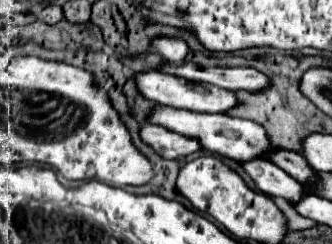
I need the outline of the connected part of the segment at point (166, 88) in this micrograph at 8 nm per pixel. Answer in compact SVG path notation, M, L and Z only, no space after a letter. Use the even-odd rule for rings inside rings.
M144 71L144 73L134 73L134 83L138 87L138 91L160 105L170 105L170 107L178 107L178 109L190 109L190 111L200 111L200 113L224 113L230 107L236 105L236 97L232 91L220 89L216 85L210 83L196 83L196 81L188 81L182 77L172 77L172 75L164 75L158 71Z

